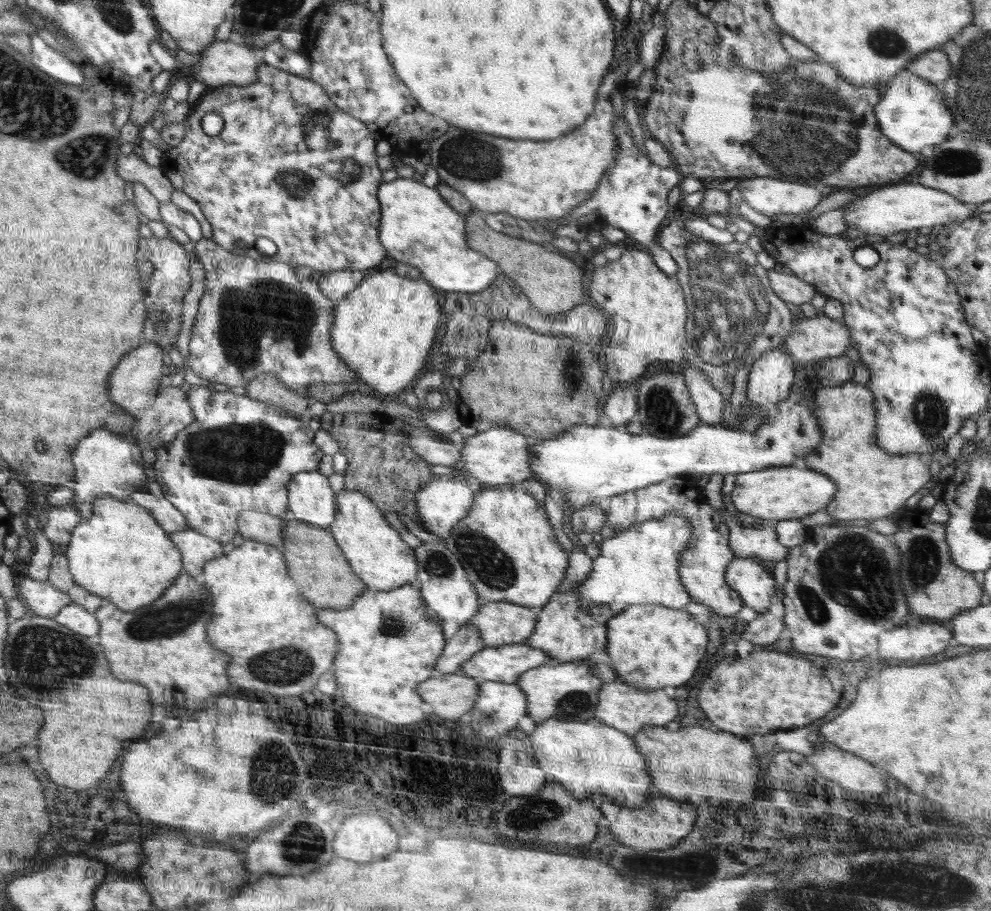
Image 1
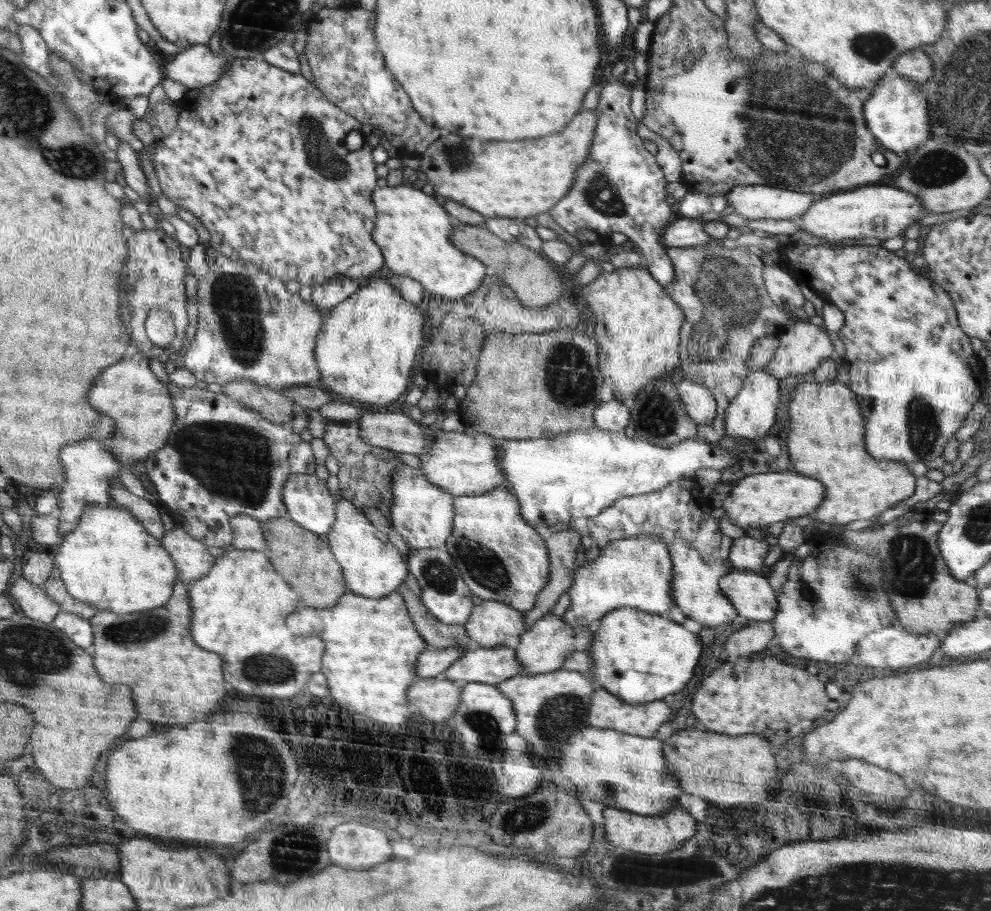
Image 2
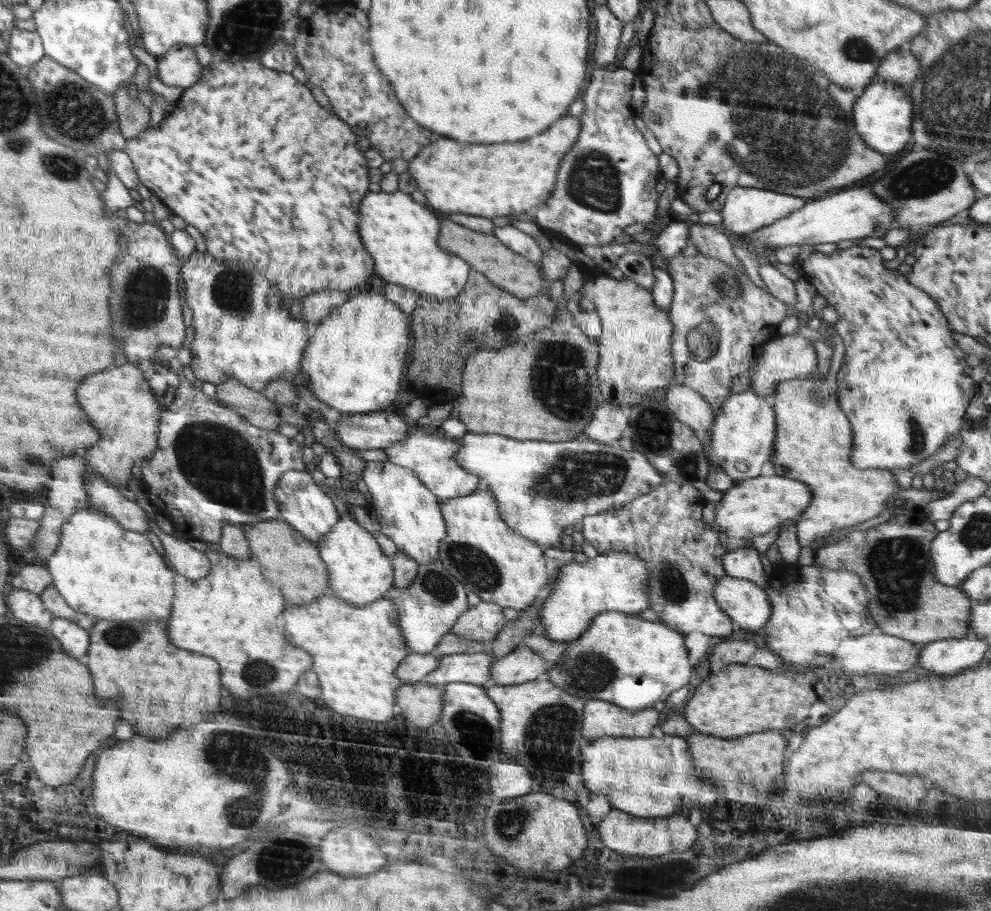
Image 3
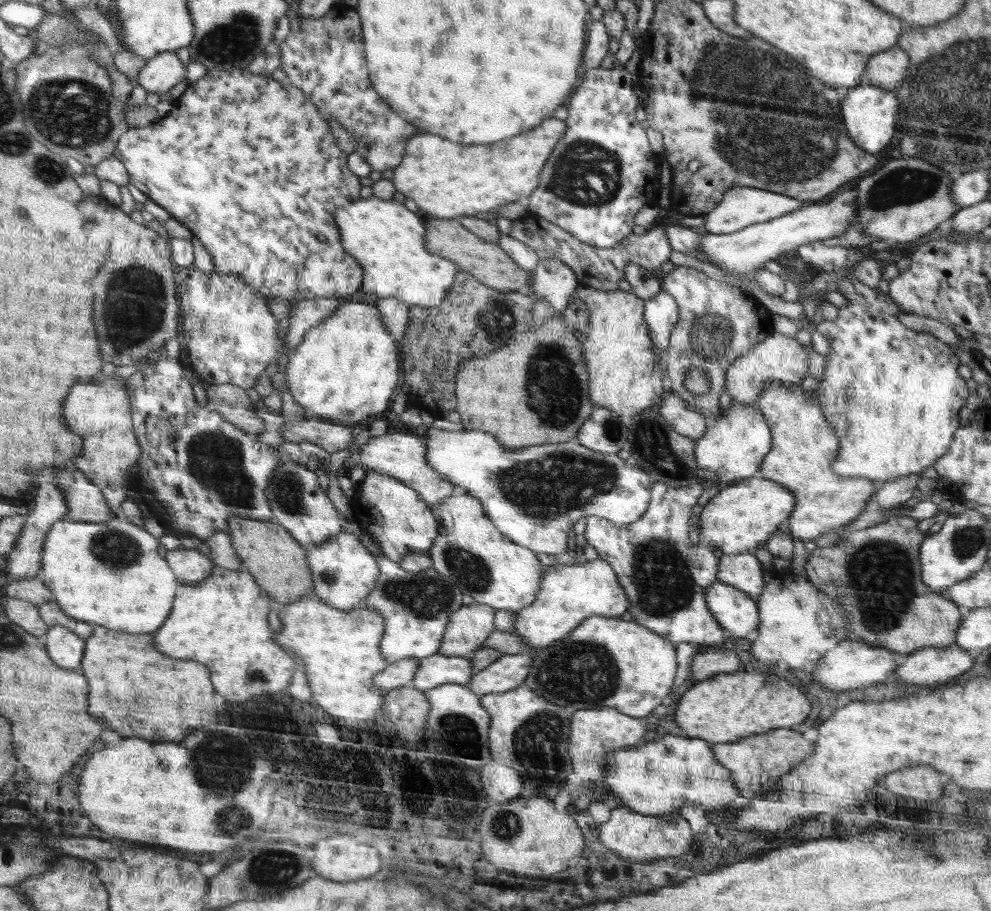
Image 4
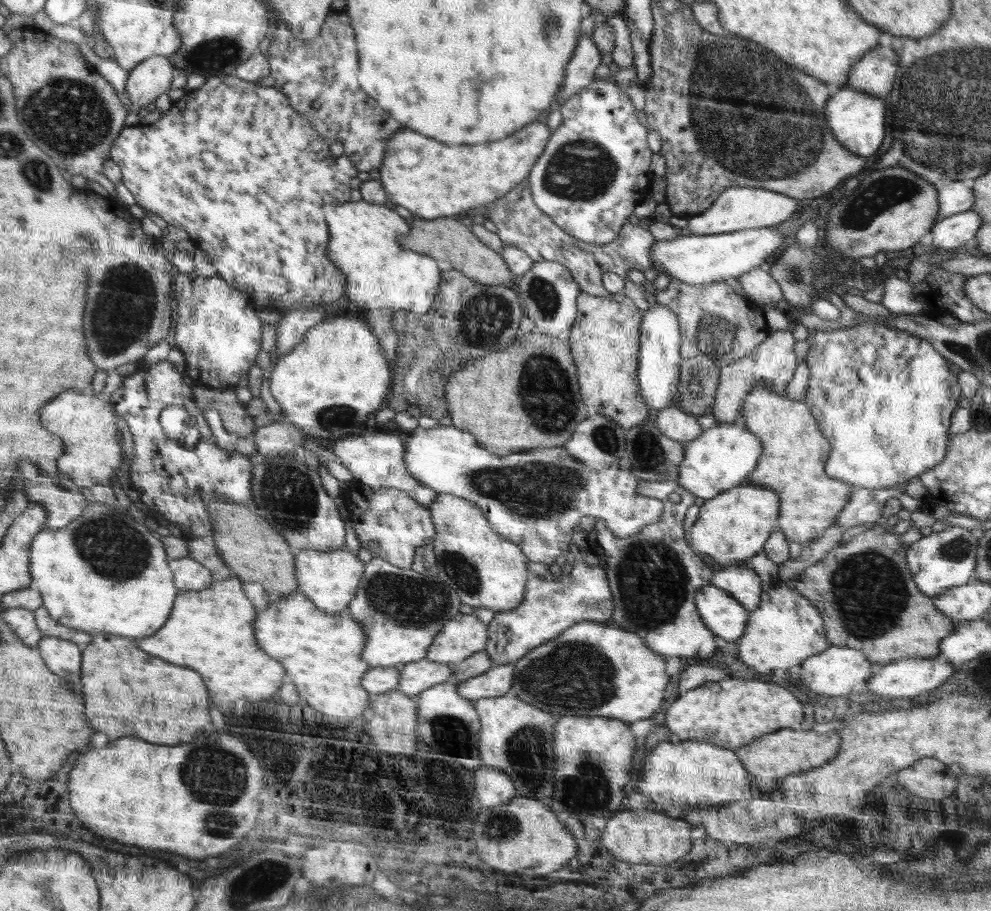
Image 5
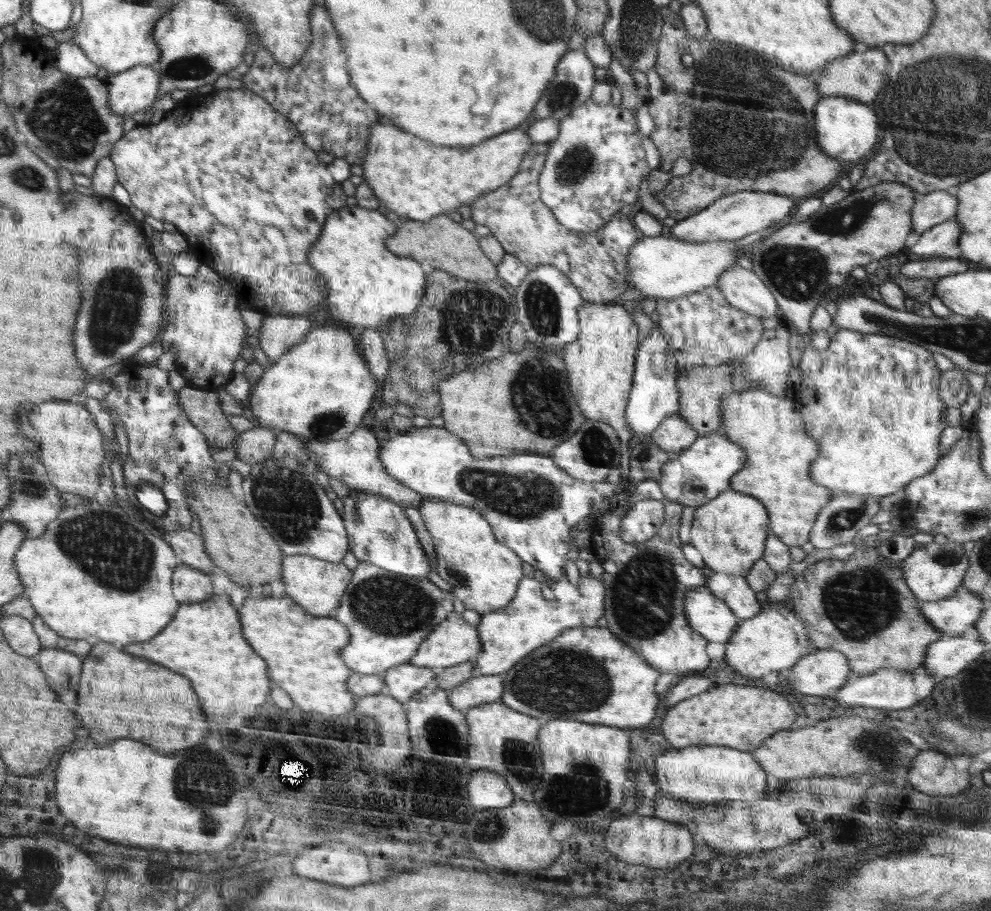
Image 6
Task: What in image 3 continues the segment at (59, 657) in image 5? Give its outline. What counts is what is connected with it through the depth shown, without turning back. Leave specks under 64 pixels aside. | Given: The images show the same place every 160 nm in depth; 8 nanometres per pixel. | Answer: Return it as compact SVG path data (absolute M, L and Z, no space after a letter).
M54 618L49 627L51 633L62 643L63 650L70 654L72 658L84 658L91 646L90 631L81 627L79 623L72 622L67 618Z

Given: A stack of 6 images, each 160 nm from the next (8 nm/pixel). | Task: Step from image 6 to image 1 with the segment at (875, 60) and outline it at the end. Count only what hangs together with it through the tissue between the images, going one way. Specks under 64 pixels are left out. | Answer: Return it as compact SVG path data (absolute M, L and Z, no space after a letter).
M940 48L919 54L911 60L905 70L929 80L932 84L943 85L950 80L952 65L948 55Z

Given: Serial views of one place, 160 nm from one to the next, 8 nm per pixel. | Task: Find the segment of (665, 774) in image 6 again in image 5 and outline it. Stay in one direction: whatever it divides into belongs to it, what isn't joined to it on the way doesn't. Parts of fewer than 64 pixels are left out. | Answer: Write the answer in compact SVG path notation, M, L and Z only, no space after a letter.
M708 741L658 744L648 756L645 756L643 763L644 769L634 790L652 798L654 809L658 813L664 812L668 806L672 809L679 806L684 808L686 804L712 806L752 798L750 774L745 770L742 761L738 760L736 753L721 746L714 746Z

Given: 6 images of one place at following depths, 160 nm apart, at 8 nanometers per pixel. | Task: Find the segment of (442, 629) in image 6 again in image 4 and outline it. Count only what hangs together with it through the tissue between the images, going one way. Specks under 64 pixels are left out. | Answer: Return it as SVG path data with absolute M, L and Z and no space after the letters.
M463 604L450 615L438 653L442 656L470 657L495 631L494 619L494 606Z

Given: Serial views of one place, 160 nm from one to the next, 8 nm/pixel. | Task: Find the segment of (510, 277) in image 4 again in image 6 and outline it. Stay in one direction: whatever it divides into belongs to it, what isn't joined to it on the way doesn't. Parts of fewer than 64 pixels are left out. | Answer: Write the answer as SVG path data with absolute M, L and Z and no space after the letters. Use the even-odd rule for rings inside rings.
M448 216L432 217L432 222L406 222L398 233L386 240L386 247L392 254L417 259L426 273L431 270L443 270L458 278L472 282L499 280L498 266L487 257L478 241L460 223ZM430 236L430 238L428 238Z

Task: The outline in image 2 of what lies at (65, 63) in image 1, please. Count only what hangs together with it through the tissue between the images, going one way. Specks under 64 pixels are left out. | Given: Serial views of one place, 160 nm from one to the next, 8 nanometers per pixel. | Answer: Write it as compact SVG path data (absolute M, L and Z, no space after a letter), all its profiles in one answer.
M20 24L17 33L22 47L18 54L19 58L38 74L50 76L50 72L52 72L55 76L52 67L50 67L51 49L47 46L39 30L28 24Z

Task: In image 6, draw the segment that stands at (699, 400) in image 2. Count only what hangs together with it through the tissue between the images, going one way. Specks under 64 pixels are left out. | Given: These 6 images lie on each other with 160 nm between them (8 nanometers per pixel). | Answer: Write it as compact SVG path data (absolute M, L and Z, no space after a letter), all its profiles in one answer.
M678 414L666 417L656 431L648 435L648 441L656 443L658 448L677 455L692 445L697 438L698 433Z

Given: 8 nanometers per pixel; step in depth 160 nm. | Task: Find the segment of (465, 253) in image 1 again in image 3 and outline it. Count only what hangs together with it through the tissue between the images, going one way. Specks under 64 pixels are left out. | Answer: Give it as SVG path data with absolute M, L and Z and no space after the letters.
M399 190L392 193L372 192L368 194L368 202L364 202L364 214L360 214L360 218L364 218L364 242L368 242L368 250L376 254L375 276L387 283L411 288L418 296L425 294L440 299L450 299L462 293L474 270L466 259L460 258L459 255L452 255L438 245L441 224L438 216L428 208L428 204L422 206Z

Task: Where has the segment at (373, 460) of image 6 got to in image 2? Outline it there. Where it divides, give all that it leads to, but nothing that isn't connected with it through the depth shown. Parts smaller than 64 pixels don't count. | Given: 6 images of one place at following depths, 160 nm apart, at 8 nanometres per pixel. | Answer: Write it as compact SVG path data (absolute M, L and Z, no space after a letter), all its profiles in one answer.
M442 431L432 442L430 451L419 456L421 470L432 483L455 496L475 495L507 486L506 471L502 467L501 440L488 434L470 437L460 432Z

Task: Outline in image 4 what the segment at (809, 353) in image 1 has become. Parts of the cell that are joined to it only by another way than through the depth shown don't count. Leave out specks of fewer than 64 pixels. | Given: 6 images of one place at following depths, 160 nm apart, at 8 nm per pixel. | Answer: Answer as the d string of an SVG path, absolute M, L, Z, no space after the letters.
M779 333L770 334L730 366L725 377L723 392L730 394L733 403L752 404L770 383L800 384L809 374L806 351L806 346L801 345L793 336Z

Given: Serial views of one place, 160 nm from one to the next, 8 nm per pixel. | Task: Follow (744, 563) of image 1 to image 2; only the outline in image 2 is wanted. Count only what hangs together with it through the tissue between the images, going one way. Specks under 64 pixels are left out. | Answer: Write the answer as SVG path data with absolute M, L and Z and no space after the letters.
M734 569L720 578L719 587L737 614L749 621L771 621L776 616L777 596L765 575Z

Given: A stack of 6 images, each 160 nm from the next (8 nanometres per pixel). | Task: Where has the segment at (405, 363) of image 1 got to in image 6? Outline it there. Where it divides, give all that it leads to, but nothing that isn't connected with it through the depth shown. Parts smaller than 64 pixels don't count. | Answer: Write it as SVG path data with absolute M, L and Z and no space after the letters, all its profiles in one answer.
M320 326L312 330L304 341L290 349L269 369L265 369L250 396L246 398L249 417L255 420L257 426L276 432L285 431L310 441L326 442L351 437L378 390L375 374L366 366L367 360L364 359L359 341L358 333L332 326Z

